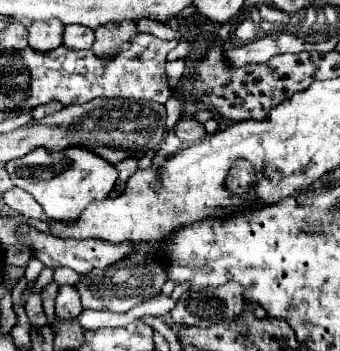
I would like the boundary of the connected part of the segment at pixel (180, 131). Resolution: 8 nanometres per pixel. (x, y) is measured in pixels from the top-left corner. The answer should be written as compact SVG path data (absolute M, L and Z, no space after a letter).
M179 119L175 125L175 135L181 139L181 143L191 145L191 143L197 143L203 139L205 129L195 119Z

